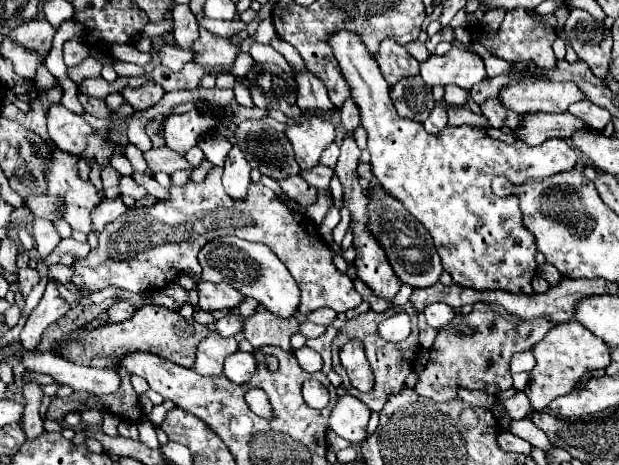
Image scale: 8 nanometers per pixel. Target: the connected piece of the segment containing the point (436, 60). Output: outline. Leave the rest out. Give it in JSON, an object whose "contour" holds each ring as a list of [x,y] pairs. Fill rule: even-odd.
{"contour":[[[452,48],[444,56],[432,54],[426,62],[422,62],[420,76],[428,86],[456,84],[460,88],[470,90],[486,76],[486,70],[478,54],[472,54],[462,48]]]}

